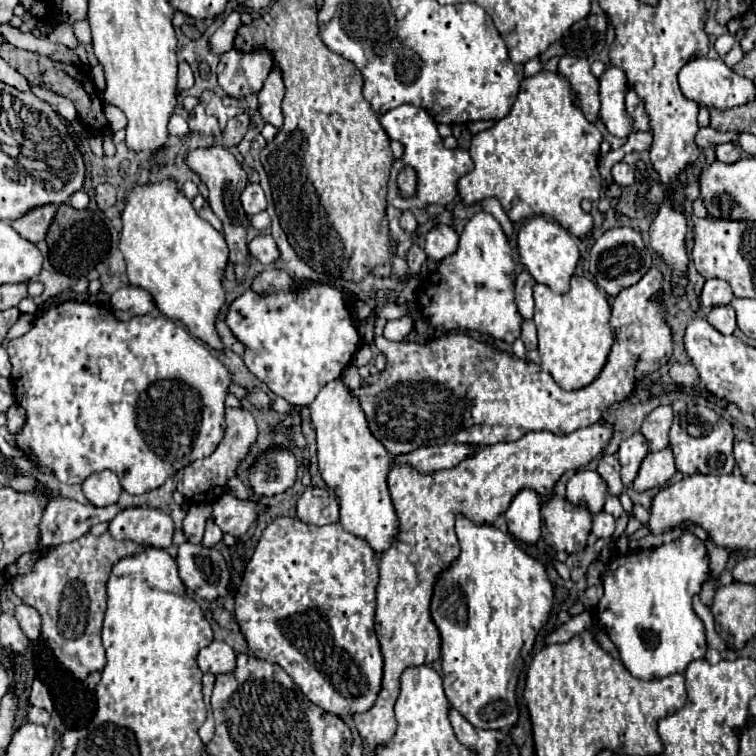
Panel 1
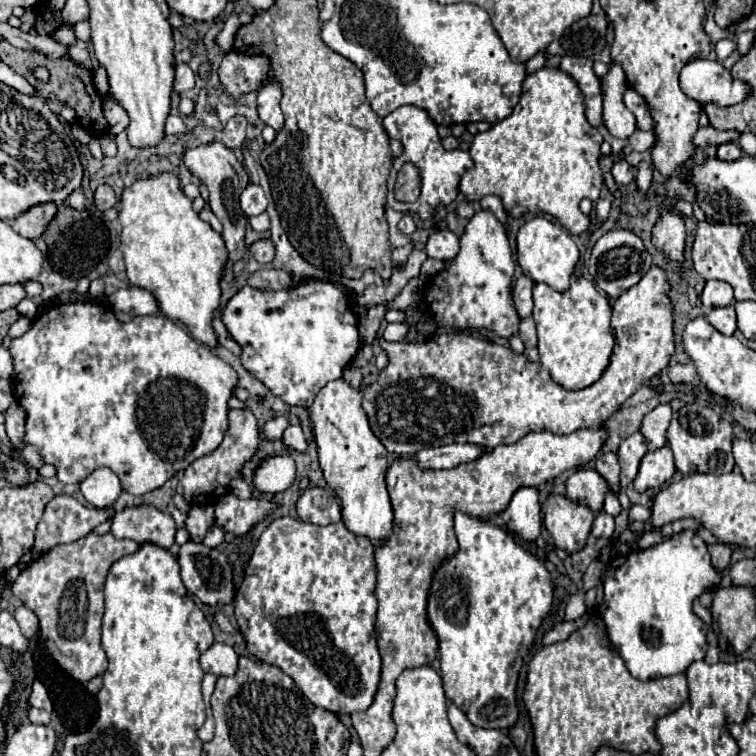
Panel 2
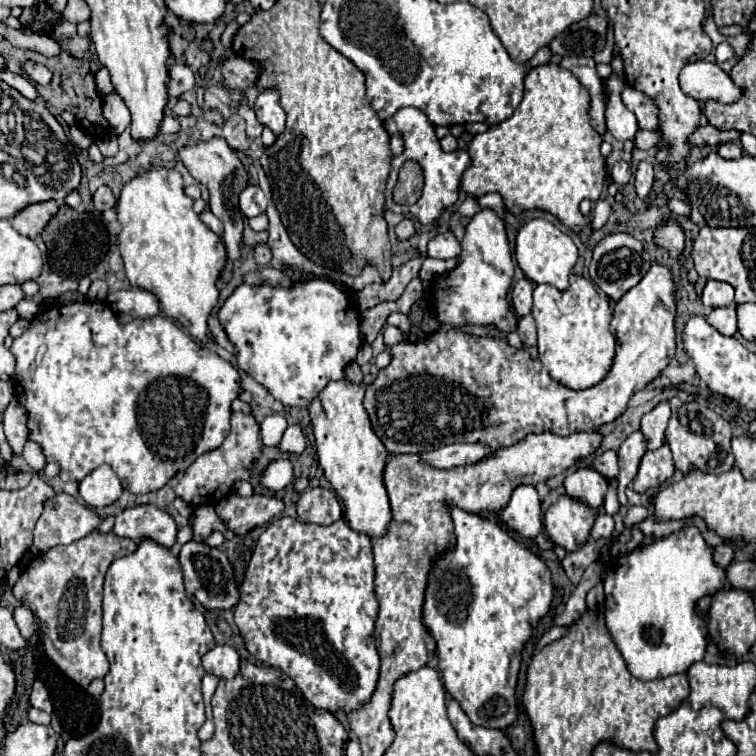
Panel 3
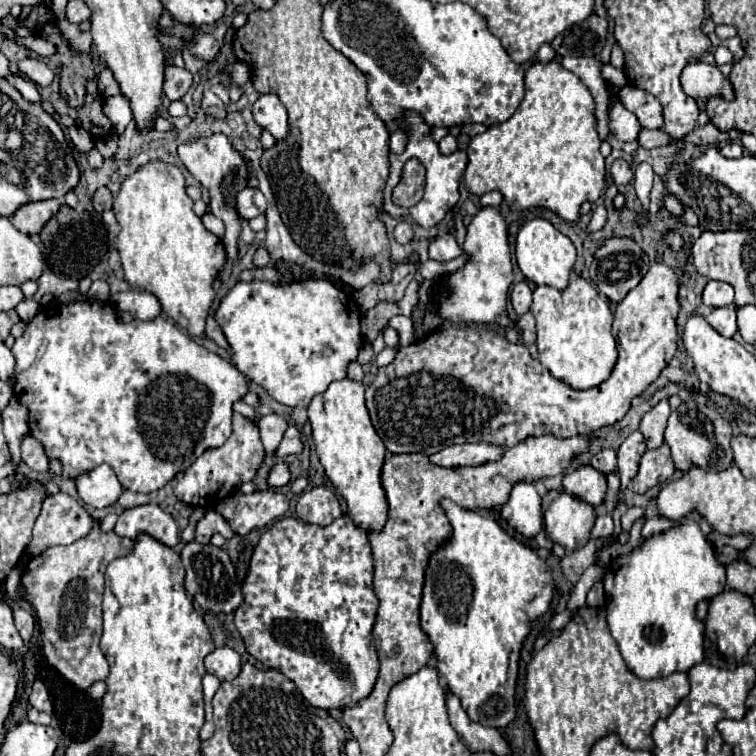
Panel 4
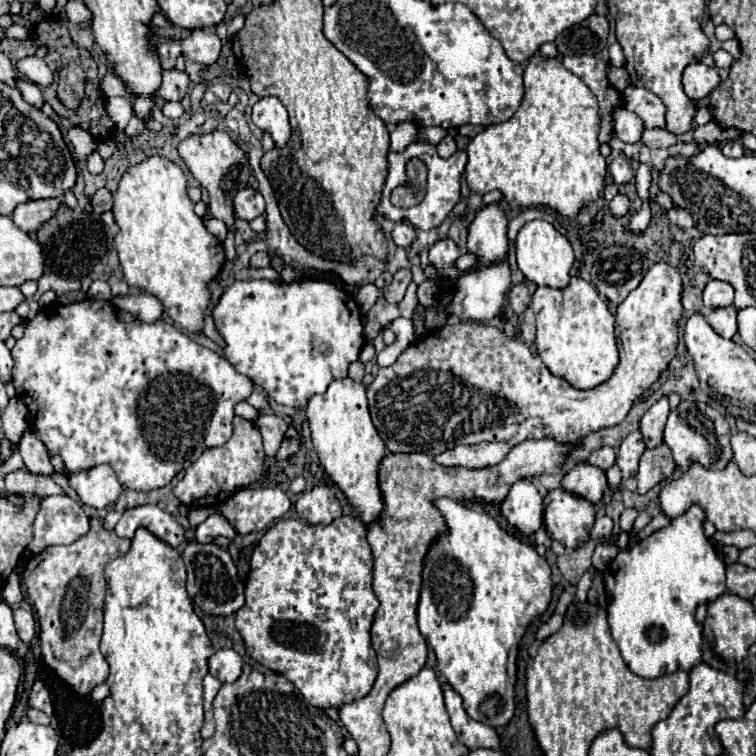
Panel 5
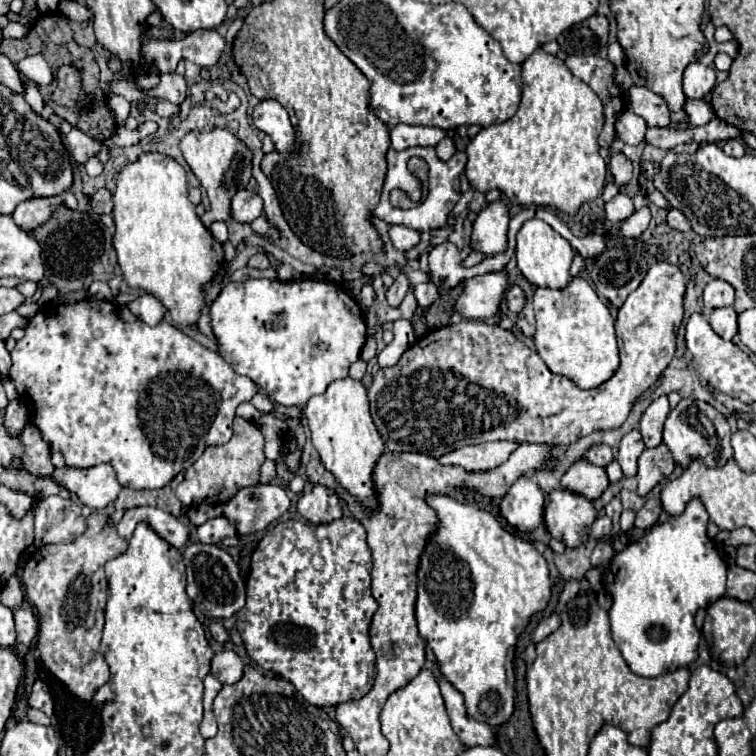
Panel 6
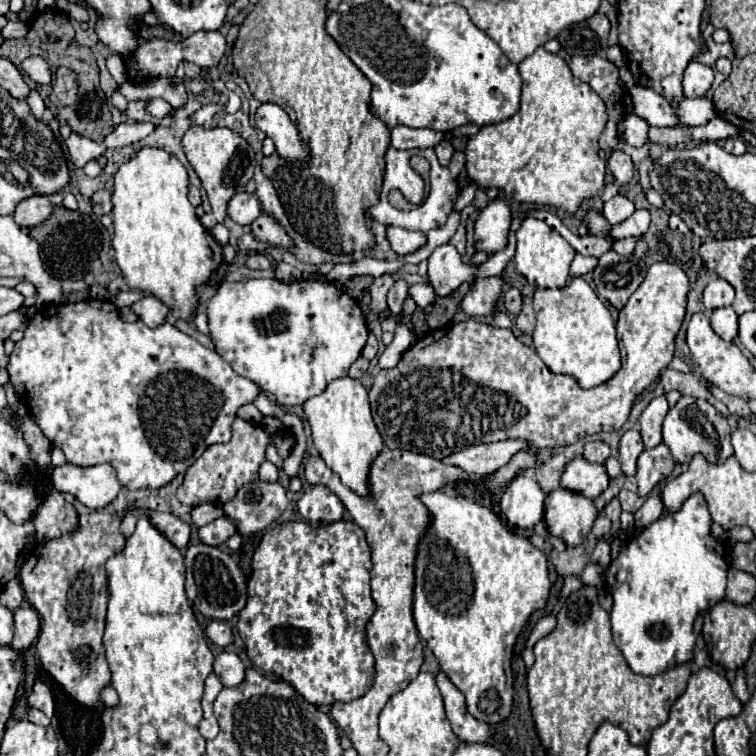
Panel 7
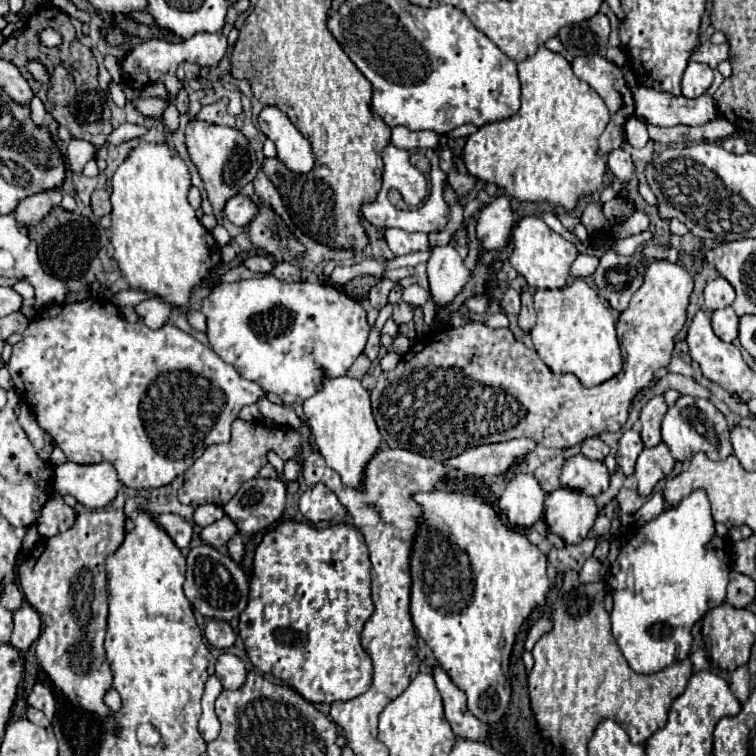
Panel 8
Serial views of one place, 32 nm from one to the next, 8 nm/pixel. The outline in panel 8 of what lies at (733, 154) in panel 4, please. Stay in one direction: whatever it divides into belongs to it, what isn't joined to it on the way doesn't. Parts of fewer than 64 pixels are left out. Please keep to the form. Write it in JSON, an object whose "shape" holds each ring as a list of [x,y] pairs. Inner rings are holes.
{"shape":[[[730,136],[730,138],[722,140],[722,148],[732,154],[744,154],[744,152],[748,152],[748,142],[742,136]]]}

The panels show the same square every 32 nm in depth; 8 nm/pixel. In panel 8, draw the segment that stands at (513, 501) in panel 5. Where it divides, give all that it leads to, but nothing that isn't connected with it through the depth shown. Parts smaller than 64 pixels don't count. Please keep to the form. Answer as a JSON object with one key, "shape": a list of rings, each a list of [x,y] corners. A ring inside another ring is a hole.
{"shape":[[[518,474],[510,480],[498,500],[498,508],[512,526],[532,526],[544,510],[544,490],[532,474]]]}

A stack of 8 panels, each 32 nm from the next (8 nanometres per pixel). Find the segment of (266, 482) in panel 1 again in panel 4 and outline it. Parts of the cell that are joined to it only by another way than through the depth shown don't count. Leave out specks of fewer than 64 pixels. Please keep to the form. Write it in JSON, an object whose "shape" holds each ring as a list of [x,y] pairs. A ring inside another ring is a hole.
{"shape":[[[286,464],[274,466],[272,472],[270,472],[270,476],[268,476],[268,484],[270,484],[272,488],[280,488],[280,486],[284,486],[284,484],[288,484],[288,482],[290,482],[288,466],[286,466]]]}

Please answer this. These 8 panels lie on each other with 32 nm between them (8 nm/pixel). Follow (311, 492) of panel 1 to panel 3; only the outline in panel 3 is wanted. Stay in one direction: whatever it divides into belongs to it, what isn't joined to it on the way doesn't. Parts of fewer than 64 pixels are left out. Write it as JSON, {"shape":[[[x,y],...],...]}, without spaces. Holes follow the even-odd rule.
{"shape":[[[310,488],[304,490],[296,502],[296,512],[302,522],[312,524],[332,524],[342,518],[342,508],[338,496],[332,488]]]}

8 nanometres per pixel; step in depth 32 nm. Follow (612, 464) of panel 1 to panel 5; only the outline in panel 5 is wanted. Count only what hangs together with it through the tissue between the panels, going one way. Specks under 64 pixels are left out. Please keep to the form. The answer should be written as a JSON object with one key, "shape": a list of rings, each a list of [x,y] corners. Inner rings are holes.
{"shape":[[[602,446],[602,448],[598,448],[598,450],[594,450],[590,454],[588,462],[598,466],[598,468],[602,468],[602,470],[606,470],[606,468],[610,468],[616,462],[616,456],[614,456],[614,450],[610,446]]]}

